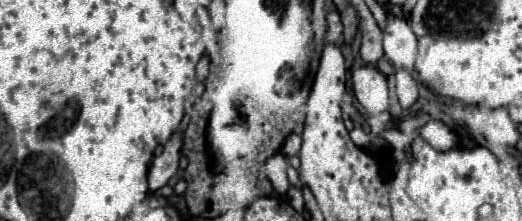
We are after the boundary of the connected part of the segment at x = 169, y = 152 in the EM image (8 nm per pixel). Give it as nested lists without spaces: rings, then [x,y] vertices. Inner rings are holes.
[[[174,133],[170,141],[164,145],[162,155],[154,156],[148,171],[148,189],[150,193],[164,187],[170,177],[178,171],[178,159],[180,159],[180,145],[182,135]]]

